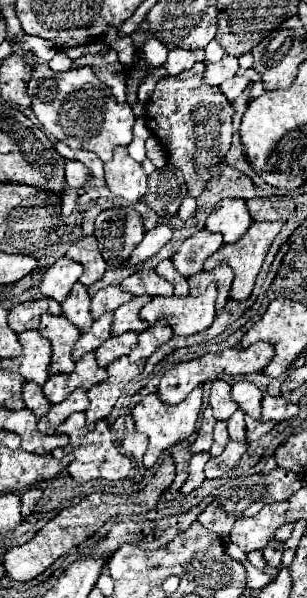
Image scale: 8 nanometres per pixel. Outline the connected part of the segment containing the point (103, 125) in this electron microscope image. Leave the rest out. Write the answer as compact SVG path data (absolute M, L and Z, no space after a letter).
M37 66L31 74L31 80L27 82L27 94L33 100L33 112L39 118L39 122L45 126L45 130L59 142L65 142L69 148L83 148L95 152L103 162L113 158L115 146L129 146L133 140L133 122L135 114L131 106L115 102L111 90L93 74L89 66L69 70L69 72L53 72L49 66Z

